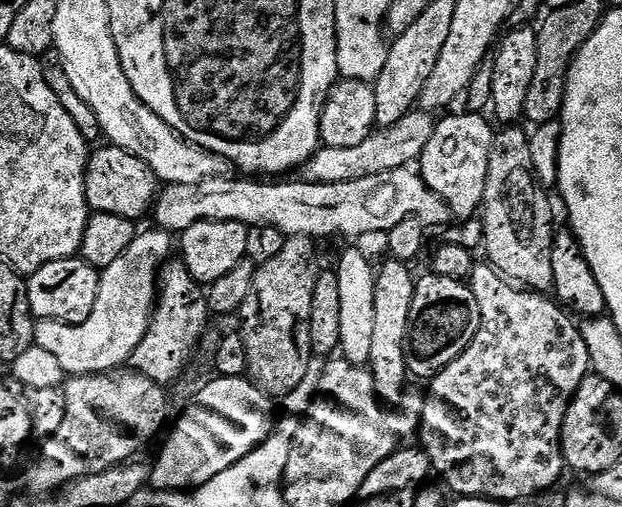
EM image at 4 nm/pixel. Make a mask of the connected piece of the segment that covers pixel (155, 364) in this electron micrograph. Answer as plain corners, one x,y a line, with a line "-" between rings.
165,289
161,290
156,305
162,313
154,313
145,339
129,359
129,364
137,372
145,374
163,387
169,386
169,381
176,380
185,371
190,355
198,345
198,336
206,329
206,320
212,317
205,292
173,293

